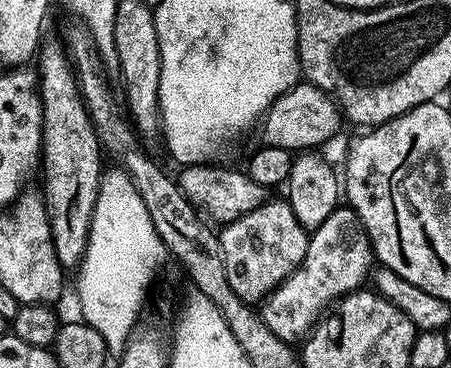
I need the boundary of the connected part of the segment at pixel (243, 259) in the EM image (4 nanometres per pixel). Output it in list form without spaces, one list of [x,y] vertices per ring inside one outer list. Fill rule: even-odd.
[[[269,199],[254,211],[227,222],[218,236],[226,279],[234,294],[245,303],[260,303],[287,281],[288,276],[302,263],[310,233],[302,227],[302,223],[298,223],[298,215],[294,215],[287,200]]]

